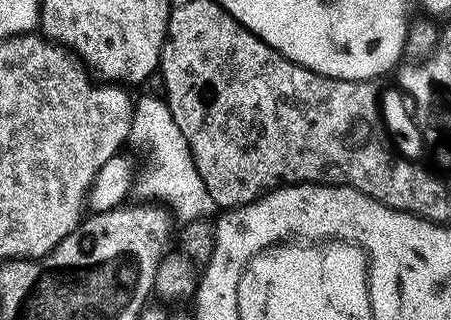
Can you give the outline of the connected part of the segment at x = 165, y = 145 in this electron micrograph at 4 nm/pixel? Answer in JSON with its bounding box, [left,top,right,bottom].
[135,97,215,223]

